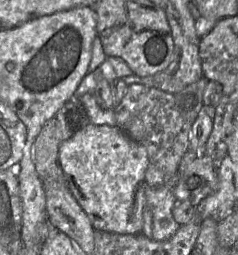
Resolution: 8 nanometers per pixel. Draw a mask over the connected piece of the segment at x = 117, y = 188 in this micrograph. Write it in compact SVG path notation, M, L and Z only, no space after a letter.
M89 123L61 143L58 160L66 185L88 216L94 230L116 234L140 234L146 206L146 149L116 125Z

